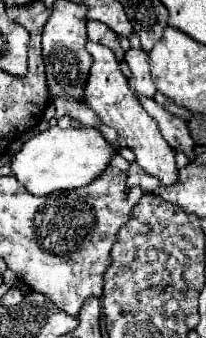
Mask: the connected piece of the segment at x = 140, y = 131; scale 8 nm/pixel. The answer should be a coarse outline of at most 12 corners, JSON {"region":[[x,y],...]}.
{"region":[[112,50],[92,54],[82,102],[114,128],[138,166],[178,182],[174,148],[142,108]]}

